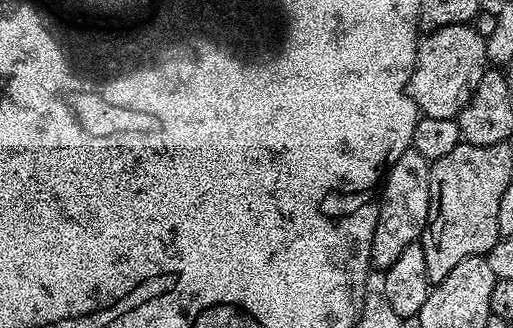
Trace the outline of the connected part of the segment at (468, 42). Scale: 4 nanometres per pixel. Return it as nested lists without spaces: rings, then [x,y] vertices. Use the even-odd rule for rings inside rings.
[[[459,23],[437,27],[419,40],[416,48],[416,64],[408,78],[407,94],[411,95],[421,116],[456,119],[470,101],[472,91],[482,81],[482,73],[489,66],[485,36],[475,31],[475,26]]]

